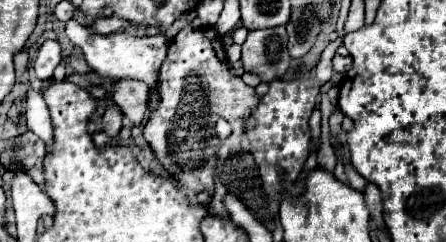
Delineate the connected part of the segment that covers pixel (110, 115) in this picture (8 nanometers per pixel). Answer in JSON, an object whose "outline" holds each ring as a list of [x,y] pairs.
{"outline":[[[111,103],[105,107],[105,113],[103,113],[103,131],[107,135],[113,135],[113,133],[119,133],[123,127],[123,115],[121,115],[121,109]]]}

